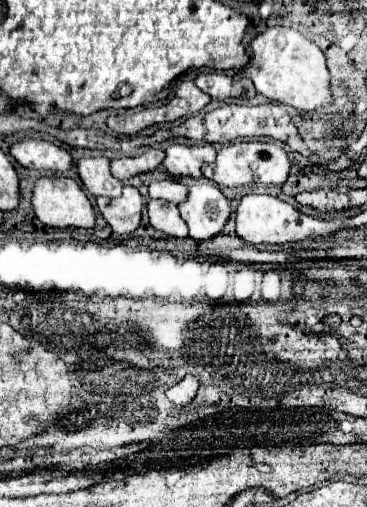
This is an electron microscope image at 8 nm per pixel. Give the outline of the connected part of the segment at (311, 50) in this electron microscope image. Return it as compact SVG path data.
M272 26L258 34L250 46L250 62L238 72L238 76L250 78L258 94L298 110L320 110L330 102L330 76L324 54L318 44L308 40L300 30L288 26Z

